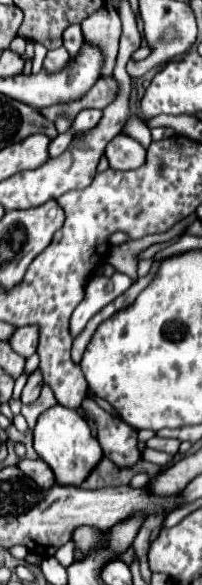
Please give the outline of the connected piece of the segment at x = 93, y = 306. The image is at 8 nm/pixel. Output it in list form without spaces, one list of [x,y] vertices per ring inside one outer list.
[[[115,273],[113,277],[103,277],[103,275],[93,277],[85,291],[85,299],[79,303],[79,307],[71,315],[71,321],[69,321],[71,337],[77,337],[95,313],[99,313],[107,303],[111,303],[121,293],[125,293],[131,285],[133,281],[125,273]]]

